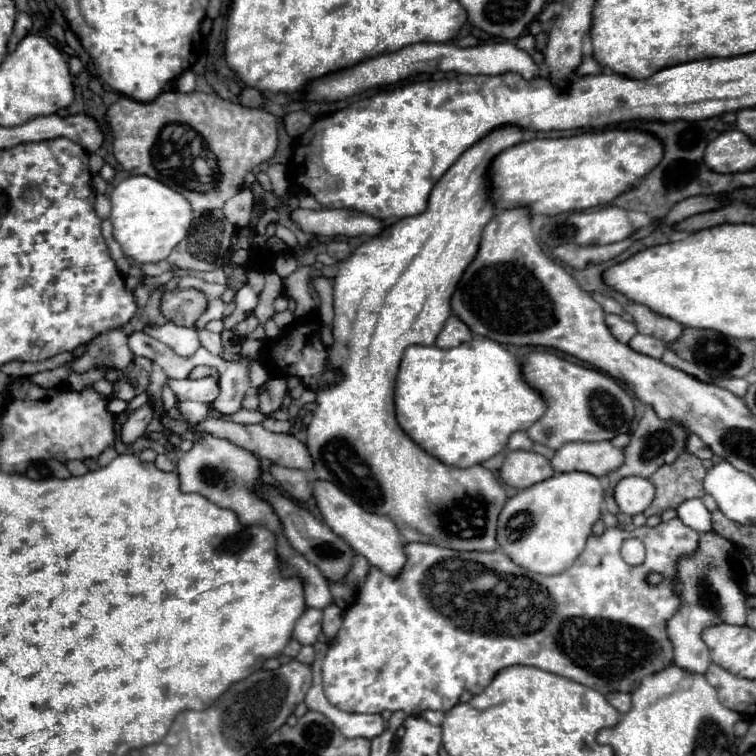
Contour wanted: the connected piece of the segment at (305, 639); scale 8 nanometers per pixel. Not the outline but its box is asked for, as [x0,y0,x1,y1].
[293,608,323,646]

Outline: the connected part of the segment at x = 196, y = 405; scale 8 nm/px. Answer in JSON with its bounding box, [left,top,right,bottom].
[175,400,209,422]

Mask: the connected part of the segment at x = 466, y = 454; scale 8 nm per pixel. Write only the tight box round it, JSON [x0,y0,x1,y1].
[395,336,547,468]

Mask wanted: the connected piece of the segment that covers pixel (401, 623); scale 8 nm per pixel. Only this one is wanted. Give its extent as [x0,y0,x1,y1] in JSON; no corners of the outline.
[323,518,699,714]

